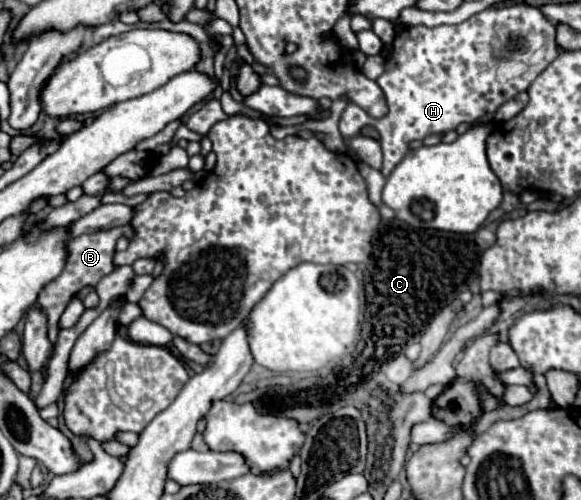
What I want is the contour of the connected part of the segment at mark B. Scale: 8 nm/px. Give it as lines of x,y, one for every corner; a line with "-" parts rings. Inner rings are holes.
110,228
110,230
94,232
94,234
82,234
82,236
70,240
66,268
38,296
38,306
48,314
48,338
50,338
50,342
56,342
56,336
58,336
58,320
60,320
62,312
66,310
68,302
76,296
76,292
82,286
90,286
90,284
96,286
102,276
106,276
108,272
112,272
114,246
116,246
116,240
122,238
122,234
124,234
122,228

